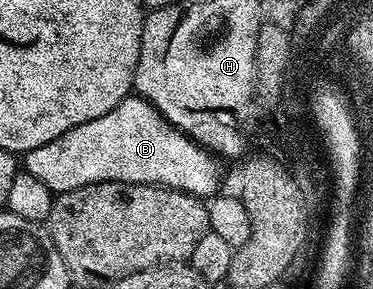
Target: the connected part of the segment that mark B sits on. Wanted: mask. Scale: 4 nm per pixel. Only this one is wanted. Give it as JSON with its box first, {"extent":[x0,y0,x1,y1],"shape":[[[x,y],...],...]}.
{"extent":[25,96,216,200],"shape":[[[138,96],[123,98],[105,116],[77,124],[77,128],[69,128],[57,140],[28,150],[25,161],[26,173],[37,176],[55,196],[98,182],[132,182],[168,186],[207,200],[216,187],[212,151],[178,130],[153,103]]]}

